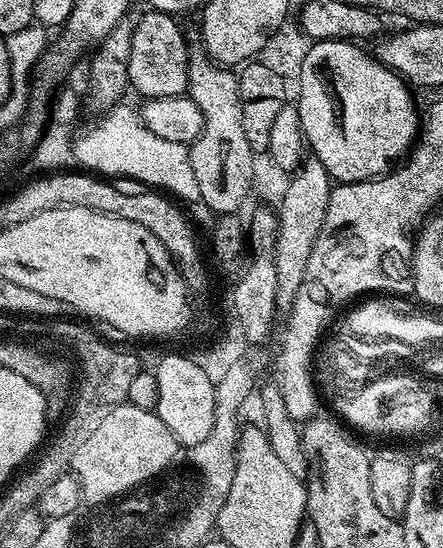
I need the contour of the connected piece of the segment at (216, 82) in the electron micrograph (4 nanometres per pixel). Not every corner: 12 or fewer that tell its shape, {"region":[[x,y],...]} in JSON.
{"region":[[204,54],[187,95],[203,114],[188,145],[200,203],[236,213],[255,153],[237,76]]}

